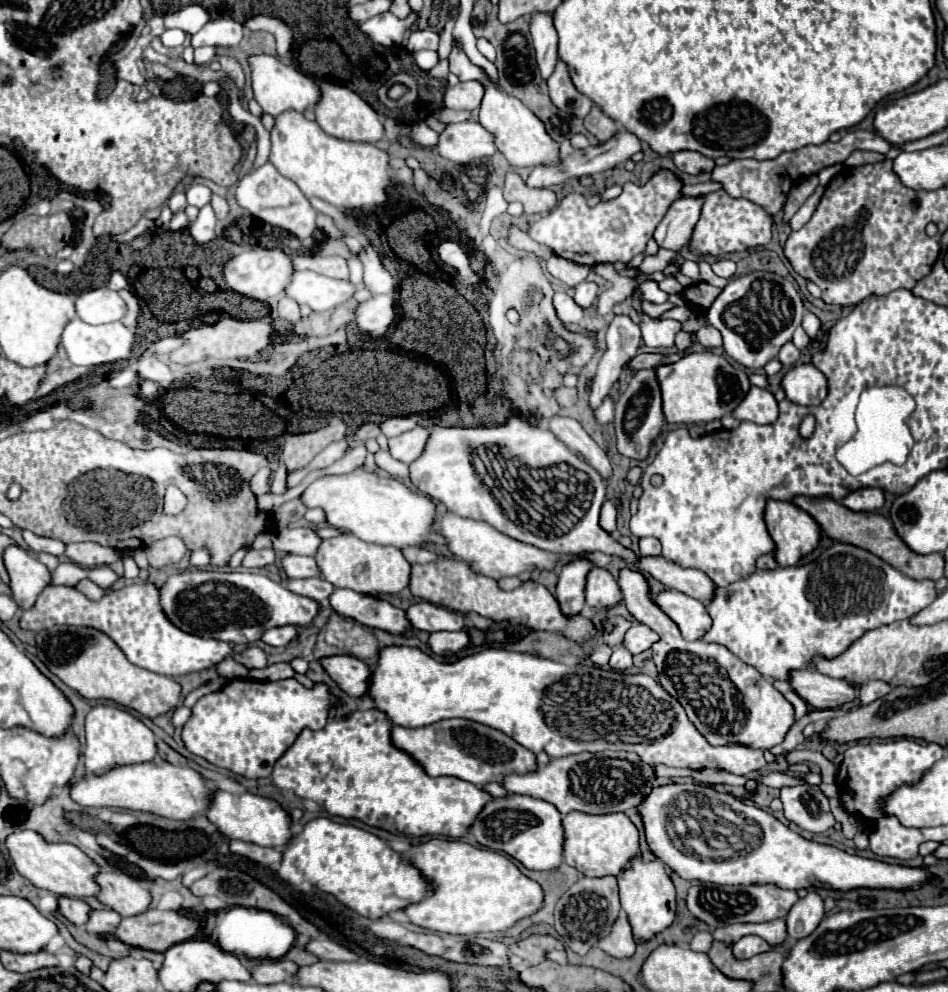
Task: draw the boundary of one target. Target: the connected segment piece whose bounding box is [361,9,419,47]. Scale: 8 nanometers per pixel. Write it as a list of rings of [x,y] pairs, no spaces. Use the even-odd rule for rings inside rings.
[[[411,9],[411,13],[405,19],[395,17],[393,13],[381,13],[361,23],[361,31],[367,33],[375,43],[381,43],[385,47],[401,45],[403,35],[409,27],[413,27],[419,19],[419,13]]]

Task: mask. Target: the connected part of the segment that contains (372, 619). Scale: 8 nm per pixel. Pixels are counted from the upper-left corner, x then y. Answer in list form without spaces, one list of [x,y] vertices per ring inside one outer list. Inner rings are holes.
[[[335,589],[335,593],[329,597],[329,603],[339,615],[355,619],[371,629],[381,629],[391,635],[405,635],[413,629],[403,609],[371,595],[359,595],[351,589]]]

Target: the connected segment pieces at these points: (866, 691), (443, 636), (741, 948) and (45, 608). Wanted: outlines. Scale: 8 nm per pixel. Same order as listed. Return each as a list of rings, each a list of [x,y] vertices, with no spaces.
[[[869,681],[859,687],[859,701],[861,701],[861,705],[867,705],[867,703],[887,695],[889,691],[891,691],[891,685],[887,685],[885,681]]]
[[[439,631],[439,633],[431,633],[429,637],[429,647],[433,649],[435,655],[455,655],[459,653],[461,649],[465,649],[469,643],[469,637],[465,631],[455,631],[455,633],[449,633],[449,631]]]
[[[755,935],[743,937],[733,945],[733,953],[737,959],[749,959],[749,957],[763,953],[763,951],[769,951],[769,949],[773,949],[773,947],[769,947],[763,939],[757,939]]]
[[[135,583],[123,589],[111,591],[101,601],[89,601],[75,587],[55,587],[47,585],[43,593],[37,597],[33,609],[21,613],[21,627],[31,631],[41,631],[41,627],[53,625],[77,625],[77,627],[93,627],[107,633],[119,649],[127,655],[127,659],[147,671],[179,677],[195,671],[209,669],[223,659],[233,655],[233,649],[225,641],[201,639],[197,635],[183,633],[175,625],[171,625],[161,611],[159,605],[159,589],[151,583]]]

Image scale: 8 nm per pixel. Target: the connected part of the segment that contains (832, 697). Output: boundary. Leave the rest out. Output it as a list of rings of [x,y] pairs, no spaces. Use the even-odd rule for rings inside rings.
[[[809,667],[791,673],[791,687],[813,709],[837,709],[857,699],[857,687]]]

